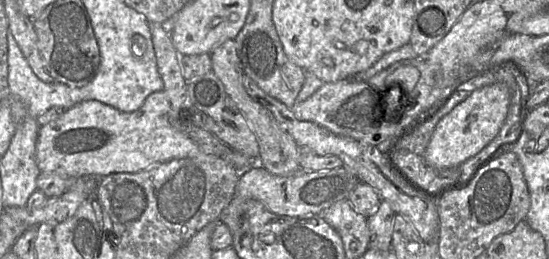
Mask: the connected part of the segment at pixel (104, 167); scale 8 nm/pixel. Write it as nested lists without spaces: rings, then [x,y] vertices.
[[[162,91],[154,92],[149,95],[142,106],[134,112],[121,112],[109,105],[101,103],[96,100],[88,100],[81,102],[70,109],[67,109],[63,115],[57,120],[51,121],[50,123],[39,128],[38,137],[36,142],[36,162],[41,172],[54,172],[60,176],[69,177],[83,177],[83,176],[97,176],[106,177],[113,173],[137,173],[142,170],[148,169],[151,166],[158,165],[173,159],[182,159],[188,157],[194,157],[201,153],[199,146],[190,138],[186,133],[182,132],[179,128],[172,125],[169,120],[170,113],[170,102],[167,94]]]

